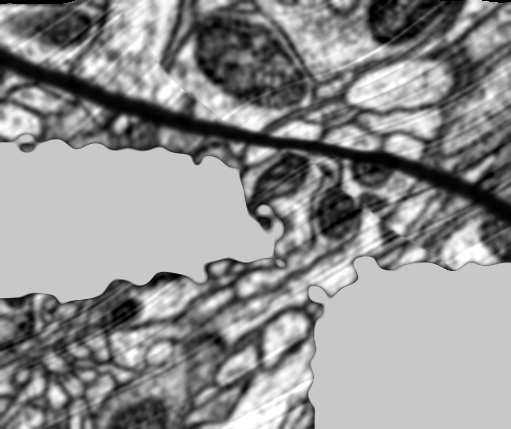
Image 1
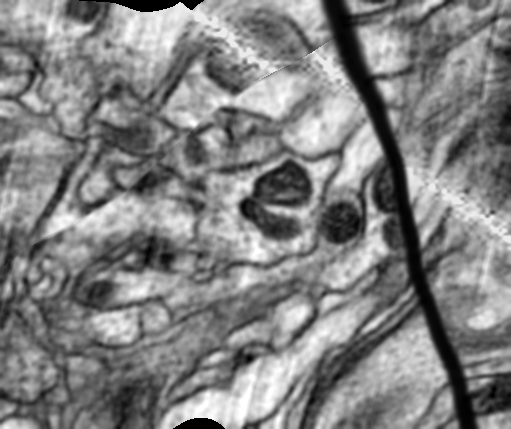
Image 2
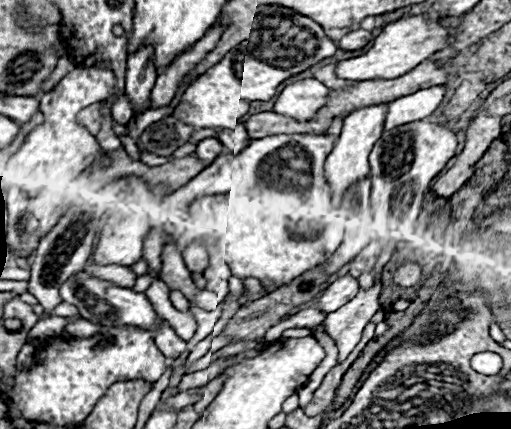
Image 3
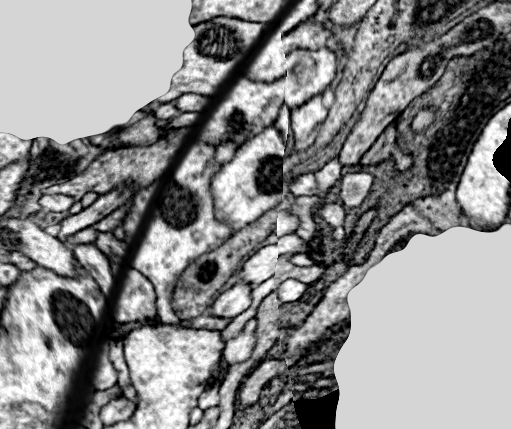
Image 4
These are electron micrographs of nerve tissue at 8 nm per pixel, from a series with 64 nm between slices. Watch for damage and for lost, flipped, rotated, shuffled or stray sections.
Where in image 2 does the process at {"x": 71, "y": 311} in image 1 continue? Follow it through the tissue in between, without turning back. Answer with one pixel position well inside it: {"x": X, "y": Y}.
{"x": 39, "y": 291}

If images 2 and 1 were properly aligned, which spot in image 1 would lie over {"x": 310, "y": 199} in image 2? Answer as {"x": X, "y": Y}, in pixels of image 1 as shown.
{"x": 309, "y": 186}

